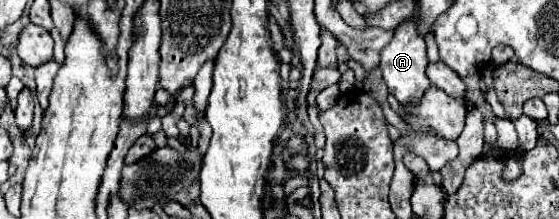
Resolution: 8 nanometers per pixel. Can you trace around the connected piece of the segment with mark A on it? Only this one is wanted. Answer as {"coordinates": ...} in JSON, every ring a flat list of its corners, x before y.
{"coordinates":[[404,20,402,24,398,24,398,28,394,28,394,36,390,44,386,44,380,52,380,70,382,70,384,82,388,84,390,94,394,94,400,104,406,104,406,102,414,104,430,86,426,78,426,62,428,58,426,58,424,36,418,34,414,20]]}

